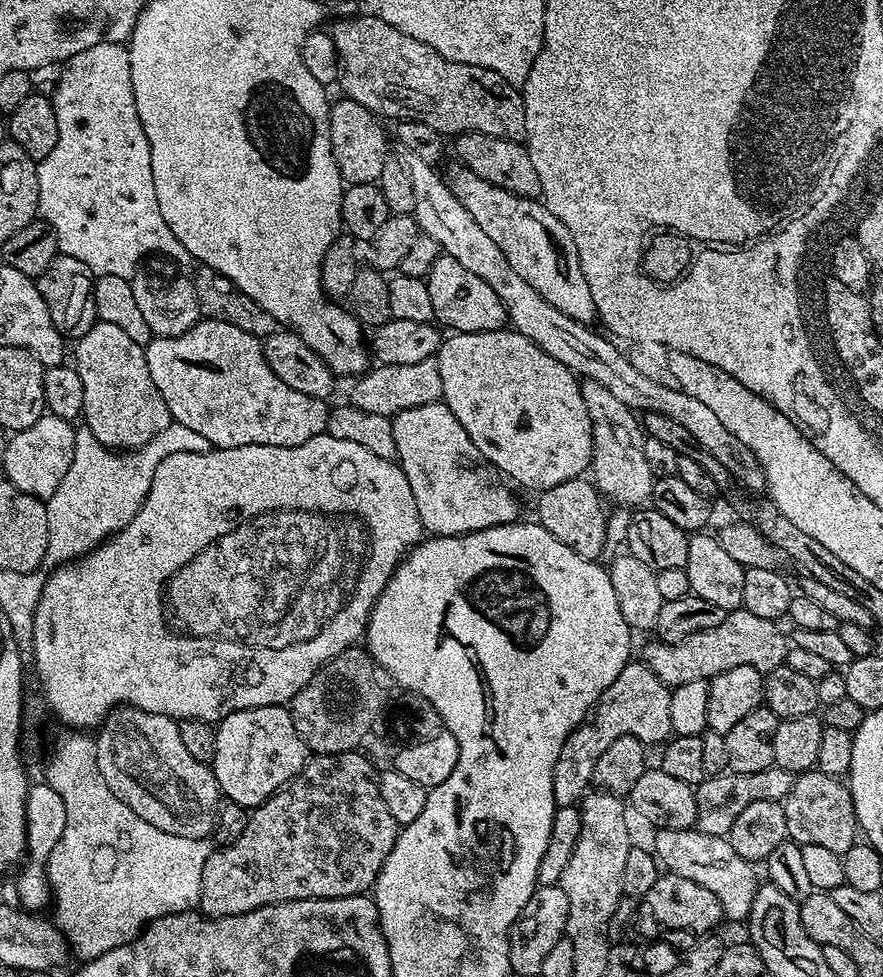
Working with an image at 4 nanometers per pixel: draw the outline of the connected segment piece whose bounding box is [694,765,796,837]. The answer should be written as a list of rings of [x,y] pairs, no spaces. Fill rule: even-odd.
[[[772,765],[766,771],[758,771],[755,774],[721,773],[718,776],[708,776],[703,782],[695,785],[696,815],[695,827],[706,834],[715,836],[727,835],[738,815],[746,810],[753,802],[760,801],[783,801],[793,788],[795,775],[780,767]]]

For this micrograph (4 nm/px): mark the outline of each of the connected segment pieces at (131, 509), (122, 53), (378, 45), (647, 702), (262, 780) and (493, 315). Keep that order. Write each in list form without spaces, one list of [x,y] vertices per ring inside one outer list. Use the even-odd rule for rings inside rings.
[[[173,423],[148,444],[125,454],[107,448],[87,426],[76,428],[74,438],[74,462],[66,470],[66,478],[58,482],[58,490],[49,496],[48,505],[48,554],[47,563],[52,566],[79,560],[103,544],[109,536],[121,532],[138,514],[150,486],[154,482],[154,470],[170,454],[179,452],[207,452],[210,445],[202,434],[186,426]]]
[[[114,42],[90,46],[90,50],[82,50],[82,54],[74,54],[65,60],[59,72],[60,81],[55,81],[50,96],[58,118],[58,143],[36,165],[39,215],[54,230],[57,249],[63,255],[78,258],[78,262],[85,264],[96,278],[117,275],[131,281],[141,267],[140,259],[151,252],[161,252],[172,260],[187,261],[186,246],[174,238],[158,210],[154,170],[150,170],[150,142],[134,102],[127,47]]]
[[[357,14],[351,18],[337,19],[337,21],[337,24],[330,28],[330,35],[336,46],[336,53],[340,56],[340,79],[338,84],[339,87],[344,87],[343,95],[347,99],[362,102],[362,106],[366,106],[366,110],[376,113],[381,118],[389,116],[392,122],[401,120],[422,122],[445,138],[455,138],[461,136],[464,132],[477,132],[478,134],[494,134],[494,138],[506,138],[507,140],[523,141],[525,139],[526,106],[524,105],[524,97],[521,89],[515,84],[506,82],[506,78],[502,78],[502,74],[498,74],[494,70],[486,70],[482,66],[466,66],[462,62],[450,62],[446,58],[442,58],[442,54],[438,54],[438,50],[426,46],[426,42],[418,42],[418,38],[410,38],[410,34],[402,34],[402,30],[390,26],[390,22],[382,22],[382,18],[371,14]]]
[[[629,662],[618,674],[618,678],[607,688],[596,703],[590,719],[581,724],[567,736],[562,746],[562,754],[558,754],[556,777],[554,778],[554,794],[556,803],[561,808],[579,805],[592,784],[594,766],[598,766],[598,758],[618,738],[633,736],[645,746],[663,745],[673,735],[670,720],[670,702],[673,689],[661,682],[654,670],[644,662]]]
[[[278,704],[258,706],[250,710],[238,710],[219,721],[215,725],[215,730],[216,749],[210,767],[216,776],[219,791],[231,803],[240,804],[249,810],[266,803],[275,792],[280,791],[285,784],[289,784],[310,759],[308,747],[302,742],[298,730],[294,730],[291,711]]]
[[[441,254],[438,262],[430,266],[426,279],[430,290],[430,303],[434,305],[434,317],[445,329],[452,328],[448,330],[453,333],[498,332],[508,324],[502,298],[498,298],[494,289],[482,282],[478,274],[466,270],[466,266],[454,262],[454,258]]]

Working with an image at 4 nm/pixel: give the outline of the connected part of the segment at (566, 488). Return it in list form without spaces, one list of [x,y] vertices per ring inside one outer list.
[[[577,478],[558,482],[558,486],[550,486],[539,493],[536,504],[535,519],[562,546],[570,546],[574,554],[578,554],[587,560],[599,561],[604,552],[604,543],[608,540],[608,516],[604,513],[605,501],[596,490],[596,485],[591,479]]]

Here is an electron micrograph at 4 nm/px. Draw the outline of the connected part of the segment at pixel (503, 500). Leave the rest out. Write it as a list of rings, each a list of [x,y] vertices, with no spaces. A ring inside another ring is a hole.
[[[439,400],[426,406],[411,407],[400,411],[391,421],[397,461],[408,456],[408,452],[416,452],[412,468],[405,464],[402,470],[427,533],[435,537],[463,536],[496,525],[513,524],[519,519],[513,489],[474,445],[447,404]],[[432,444],[436,444],[436,452],[432,452]],[[420,460],[424,460],[424,464],[420,464]]]

